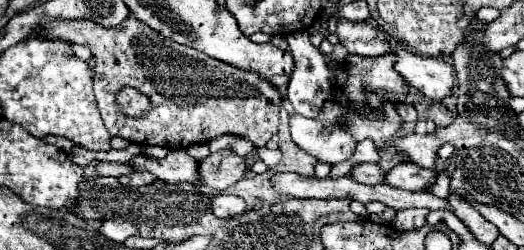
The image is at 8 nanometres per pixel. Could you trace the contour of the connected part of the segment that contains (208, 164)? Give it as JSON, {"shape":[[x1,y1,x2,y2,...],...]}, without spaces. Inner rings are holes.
{"shape":[[215,152,201,160,201,182,217,192,223,192,237,184,245,176,247,168,247,160,235,152]]}

